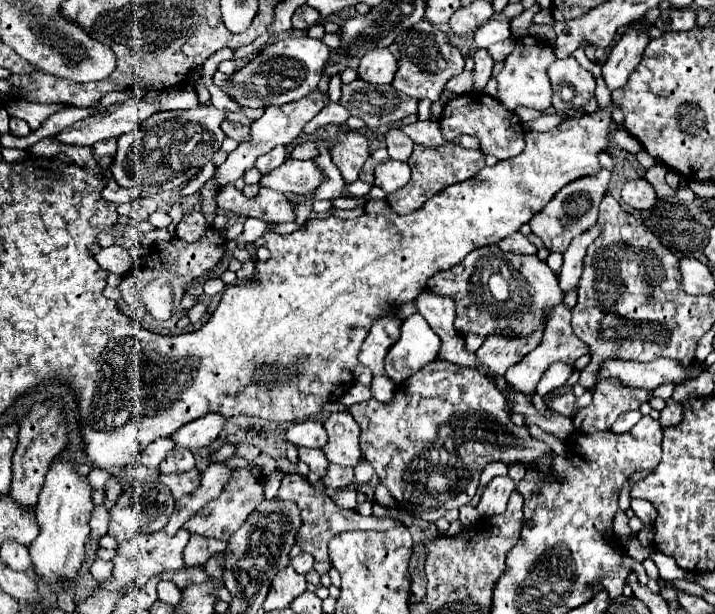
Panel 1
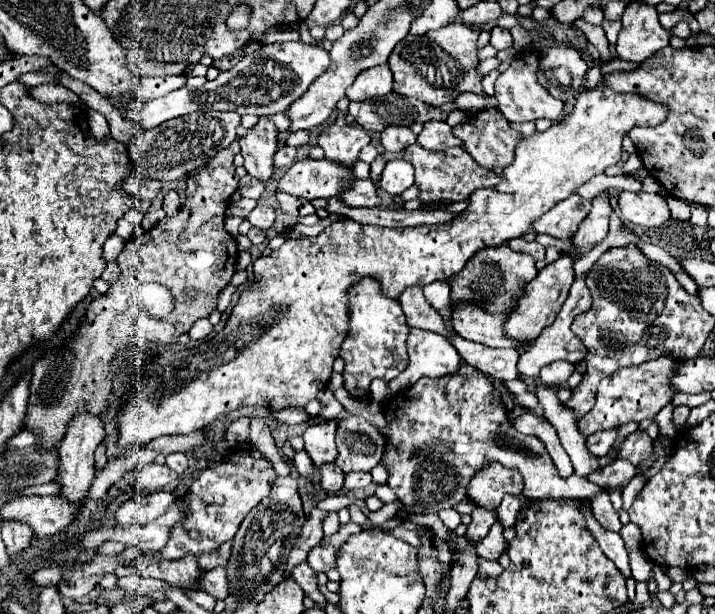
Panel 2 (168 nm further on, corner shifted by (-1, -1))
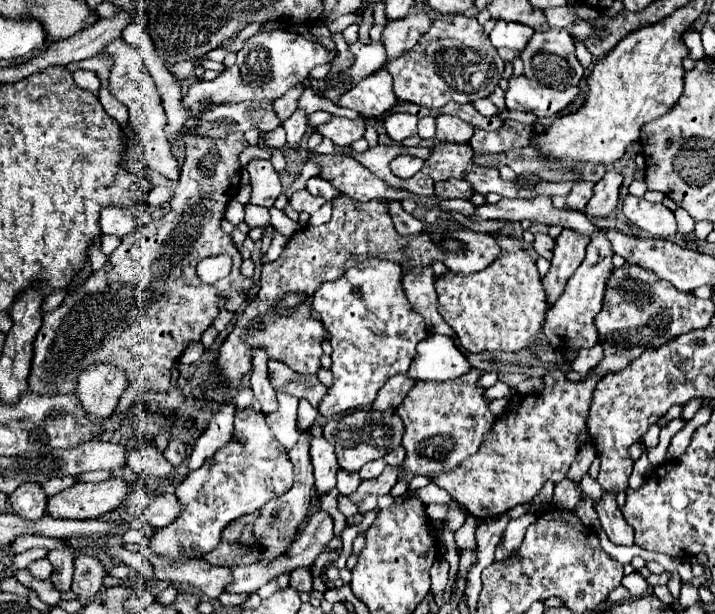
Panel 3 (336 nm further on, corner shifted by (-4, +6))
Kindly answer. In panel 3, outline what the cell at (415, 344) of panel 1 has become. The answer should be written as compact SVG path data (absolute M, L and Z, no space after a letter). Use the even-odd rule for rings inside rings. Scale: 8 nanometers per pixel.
M428 334L420 340L416 352L408 370L408 376L414 380L454 380L470 368L466 356L448 336Z

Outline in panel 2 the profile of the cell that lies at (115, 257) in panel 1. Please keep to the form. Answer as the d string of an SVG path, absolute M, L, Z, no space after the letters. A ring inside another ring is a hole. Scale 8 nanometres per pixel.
M113 233L113 235L105 241L105 245L103 245L103 257L105 257L105 261L115 261L117 255L121 253L123 245L125 245L125 239L119 237L117 233Z

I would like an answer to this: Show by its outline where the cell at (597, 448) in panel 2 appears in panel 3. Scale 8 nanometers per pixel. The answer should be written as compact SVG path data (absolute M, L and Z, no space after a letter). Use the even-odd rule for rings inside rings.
M586 442L586 444L580 448L576 460L572 462L572 466L570 466L570 470L568 470L568 478L578 482L578 480L588 472L588 468L590 468L590 464L592 464L594 458L596 458L596 448L594 448L592 442Z

